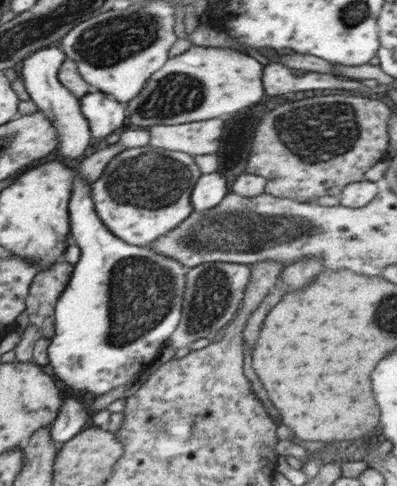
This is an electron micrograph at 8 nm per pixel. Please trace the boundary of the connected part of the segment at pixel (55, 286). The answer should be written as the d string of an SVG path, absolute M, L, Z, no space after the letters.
M61 260L52 268L38 273L30 284L28 297L25 298L25 311L29 324L42 331L44 337L51 338L54 335L54 308L73 271L74 265Z

